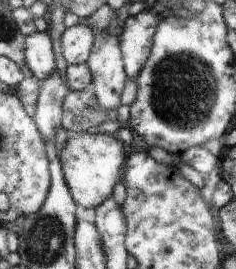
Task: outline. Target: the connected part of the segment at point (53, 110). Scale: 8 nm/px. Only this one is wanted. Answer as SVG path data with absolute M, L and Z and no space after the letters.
M59 69L50 79L46 79L42 83L38 113L35 115L35 119L47 141L56 139L58 131L65 127L64 104L71 90L66 79L62 79Z

